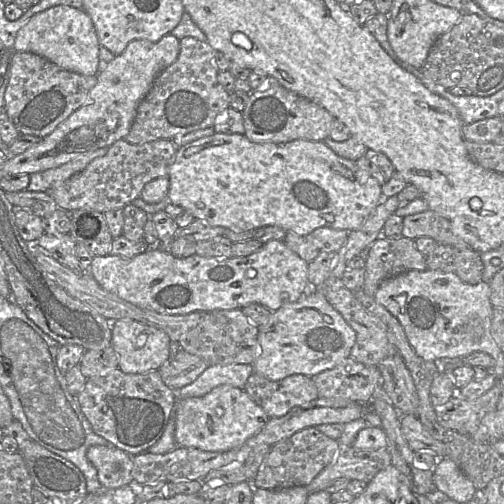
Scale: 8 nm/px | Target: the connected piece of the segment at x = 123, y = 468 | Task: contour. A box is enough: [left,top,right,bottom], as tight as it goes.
[87,445,132,489]

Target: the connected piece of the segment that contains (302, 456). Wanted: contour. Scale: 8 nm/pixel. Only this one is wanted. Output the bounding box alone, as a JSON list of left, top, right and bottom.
[251,427,339,490]

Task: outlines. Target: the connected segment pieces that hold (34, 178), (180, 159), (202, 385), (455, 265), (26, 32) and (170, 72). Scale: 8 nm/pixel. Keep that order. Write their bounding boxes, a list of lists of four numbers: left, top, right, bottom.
[[26,147,109,192],[167,133,382,235],[174,364,252,400],[426,243,483,284],[14,5,99,76],[125,37,229,144]]

